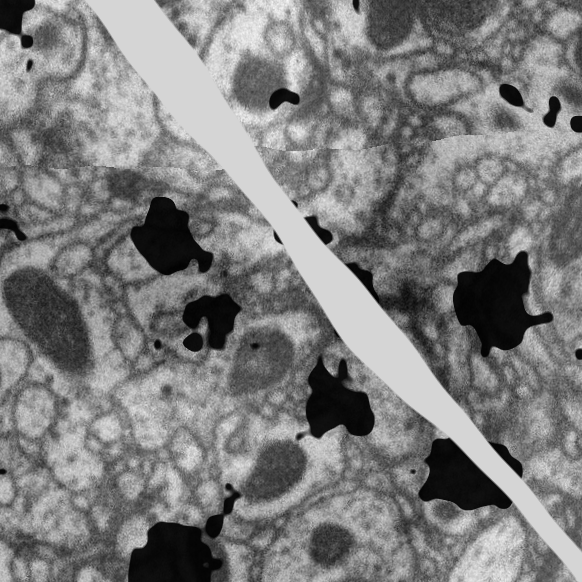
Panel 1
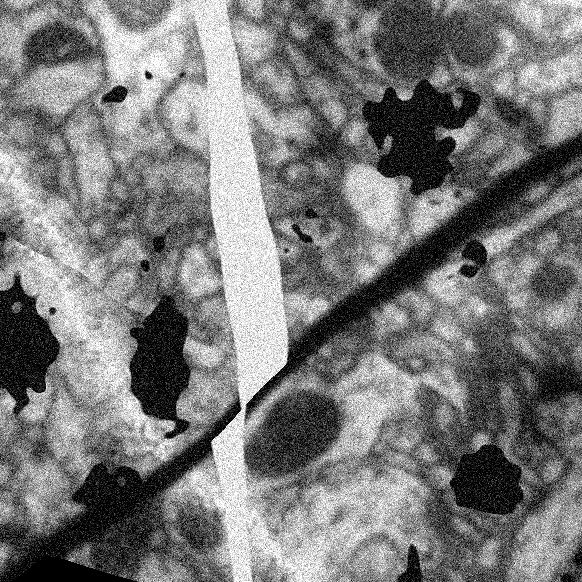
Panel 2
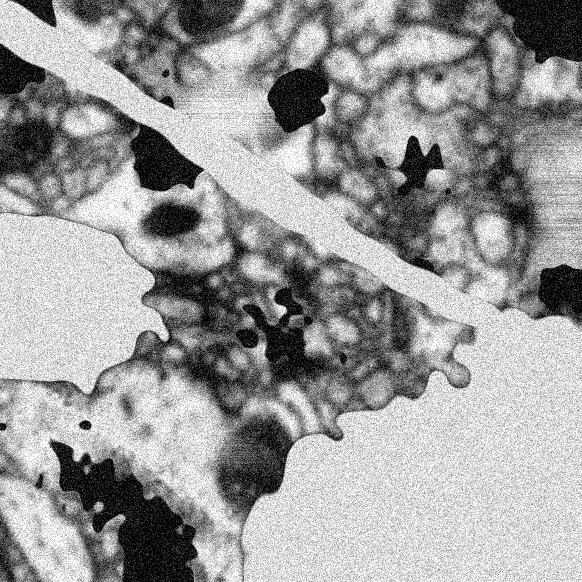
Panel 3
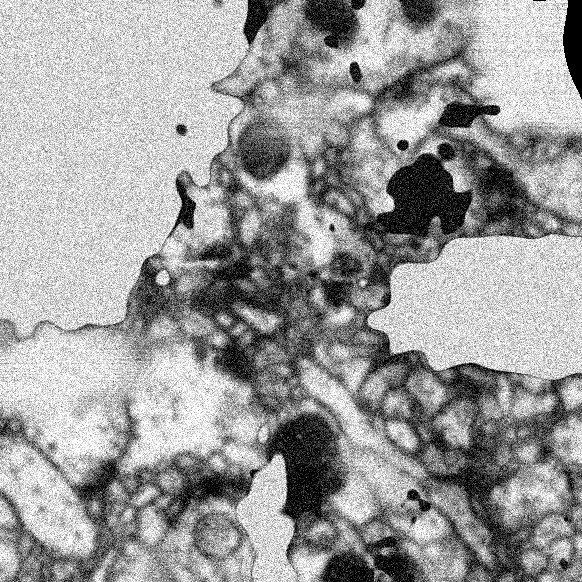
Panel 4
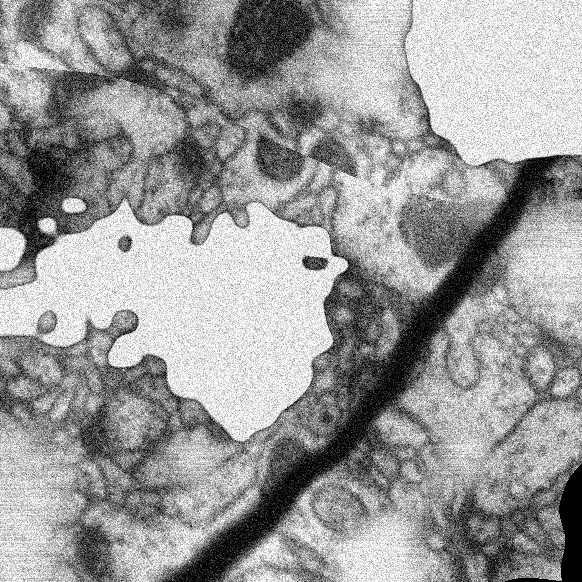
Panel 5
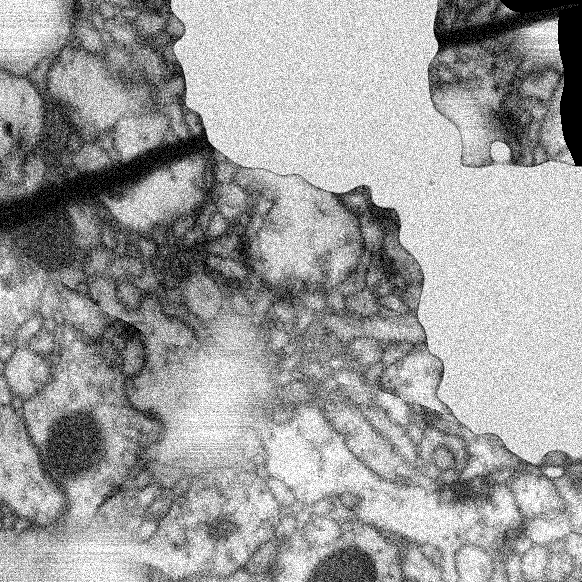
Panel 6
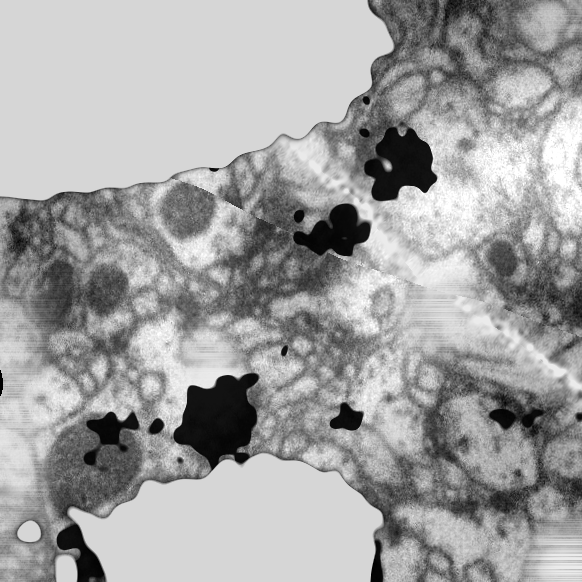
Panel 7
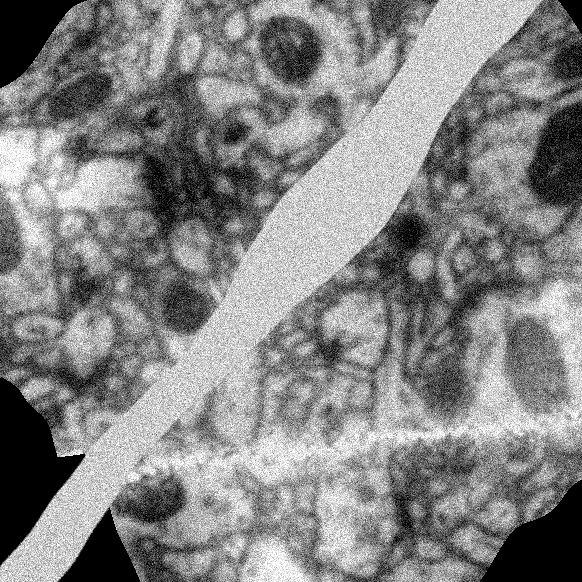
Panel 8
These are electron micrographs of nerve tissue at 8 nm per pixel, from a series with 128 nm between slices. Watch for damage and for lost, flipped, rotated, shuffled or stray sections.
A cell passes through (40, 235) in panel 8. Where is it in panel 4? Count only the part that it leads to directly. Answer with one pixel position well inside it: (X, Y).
(83, 440)

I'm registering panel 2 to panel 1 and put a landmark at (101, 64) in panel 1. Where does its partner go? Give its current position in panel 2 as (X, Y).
(110, 73)

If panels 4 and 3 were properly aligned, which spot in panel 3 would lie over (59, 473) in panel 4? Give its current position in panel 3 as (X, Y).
(46, 491)

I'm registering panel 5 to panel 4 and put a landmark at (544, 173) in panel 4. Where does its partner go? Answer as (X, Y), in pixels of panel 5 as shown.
(4, 177)

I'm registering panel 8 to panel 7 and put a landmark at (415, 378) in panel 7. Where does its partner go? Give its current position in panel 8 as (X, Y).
(330, 417)

